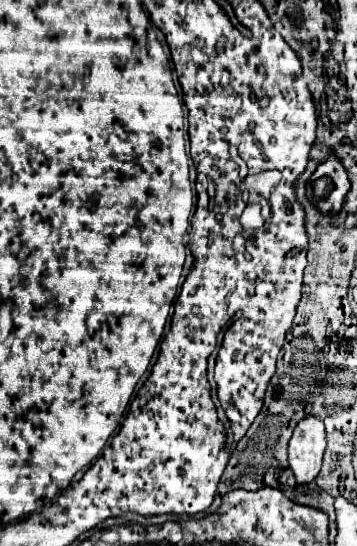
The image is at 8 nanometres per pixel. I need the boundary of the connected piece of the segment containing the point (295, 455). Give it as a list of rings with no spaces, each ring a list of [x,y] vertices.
[[[316,417],[302,419],[296,425],[288,447],[288,461],[298,483],[310,483],[316,479],[320,473],[324,449],[324,423]]]

